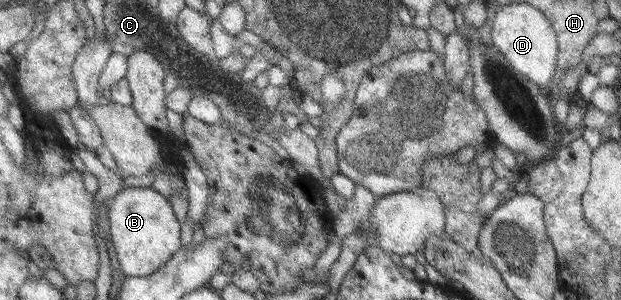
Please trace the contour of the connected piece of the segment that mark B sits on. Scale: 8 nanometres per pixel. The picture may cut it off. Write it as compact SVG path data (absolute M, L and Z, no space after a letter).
M125 187L111 199L108 219L116 259L126 277L147 277L181 249L181 221L173 205L152 187Z

